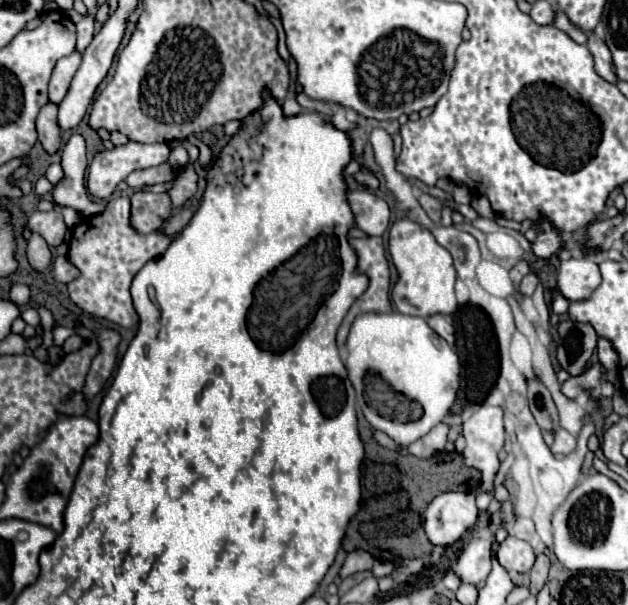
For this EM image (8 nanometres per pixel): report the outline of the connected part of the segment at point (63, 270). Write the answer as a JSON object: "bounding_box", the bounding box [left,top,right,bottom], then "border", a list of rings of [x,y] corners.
{"bounding_box":[50,256,76,284],"border":[[[56,256],[50,264],[50,274],[54,276],[56,282],[68,284],[68,280],[76,278],[76,268],[72,268],[72,264],[68,264],[66,256]]]}

